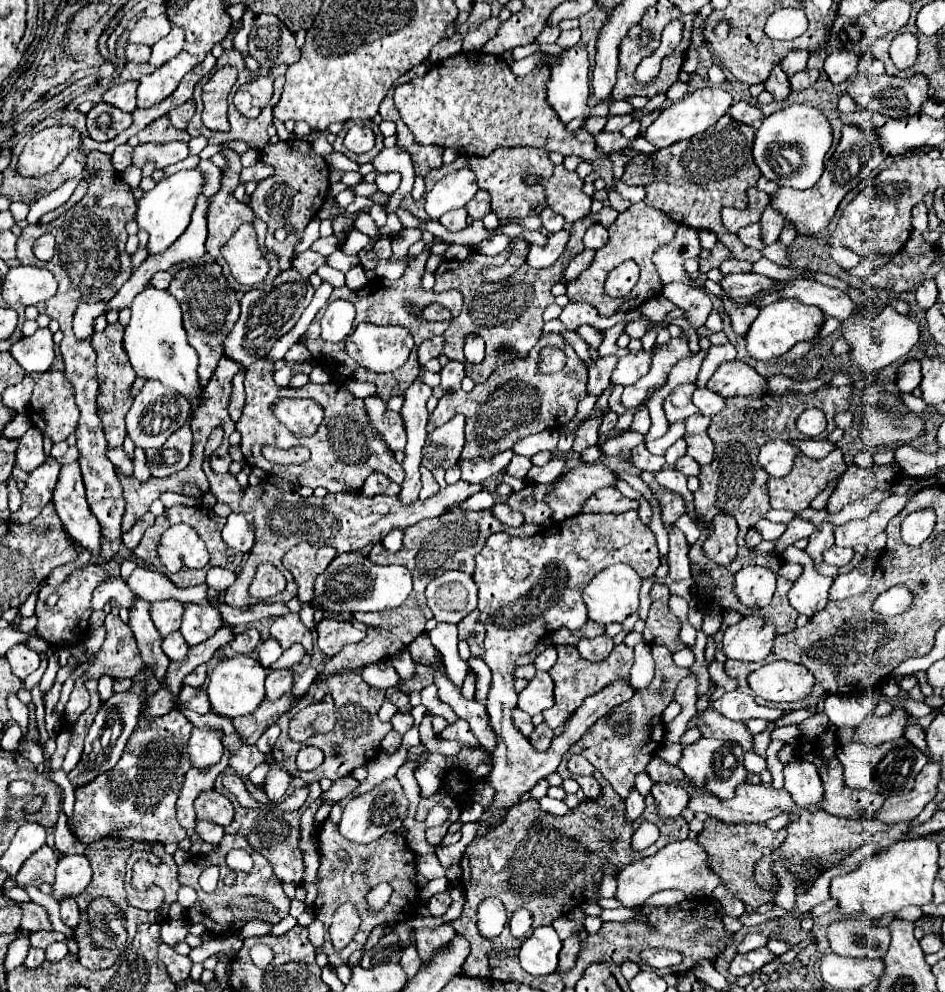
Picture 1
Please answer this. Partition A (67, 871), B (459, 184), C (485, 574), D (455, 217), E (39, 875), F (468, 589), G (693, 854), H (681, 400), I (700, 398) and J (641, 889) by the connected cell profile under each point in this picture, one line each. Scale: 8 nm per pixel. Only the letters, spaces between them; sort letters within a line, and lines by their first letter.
A
B
C
D
E
F
G J
H
I

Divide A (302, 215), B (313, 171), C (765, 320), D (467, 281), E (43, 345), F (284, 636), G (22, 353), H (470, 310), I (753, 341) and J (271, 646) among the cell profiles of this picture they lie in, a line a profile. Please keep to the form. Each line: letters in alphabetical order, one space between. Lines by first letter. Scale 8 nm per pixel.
A B
C I
D H
E G
F
J

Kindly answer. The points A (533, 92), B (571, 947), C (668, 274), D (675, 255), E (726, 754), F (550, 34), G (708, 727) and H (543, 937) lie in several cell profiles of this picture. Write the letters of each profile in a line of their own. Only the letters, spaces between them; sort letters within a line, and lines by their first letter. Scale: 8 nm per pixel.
A
B
C D
E
F
G
H

